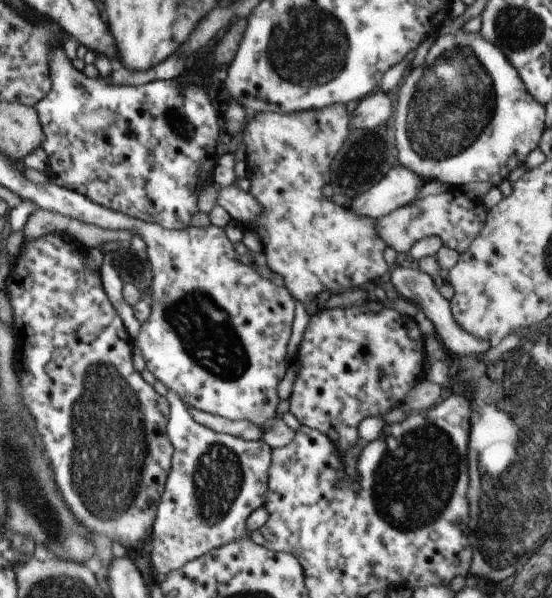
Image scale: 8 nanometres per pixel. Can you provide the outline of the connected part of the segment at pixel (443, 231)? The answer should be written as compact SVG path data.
M449 187L443 193L414 199L411 203L376 219L375 229L378 238L388 244L396 254L410 251L420 239L430 236L438 236L446 248L461 253L482 230L486 213L487 210L480 201L470 201L459 187Z

